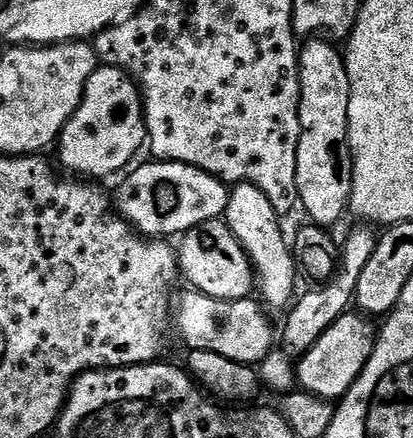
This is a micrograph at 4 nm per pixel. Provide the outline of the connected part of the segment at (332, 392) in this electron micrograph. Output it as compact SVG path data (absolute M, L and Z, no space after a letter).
M359 313L343 315L302 356L297 363L297 383L302 390L308 391L328 401L338 401L346 395L347 390L357 381L357 377L365 369L369 357L375 348L377 327L370 318Z

